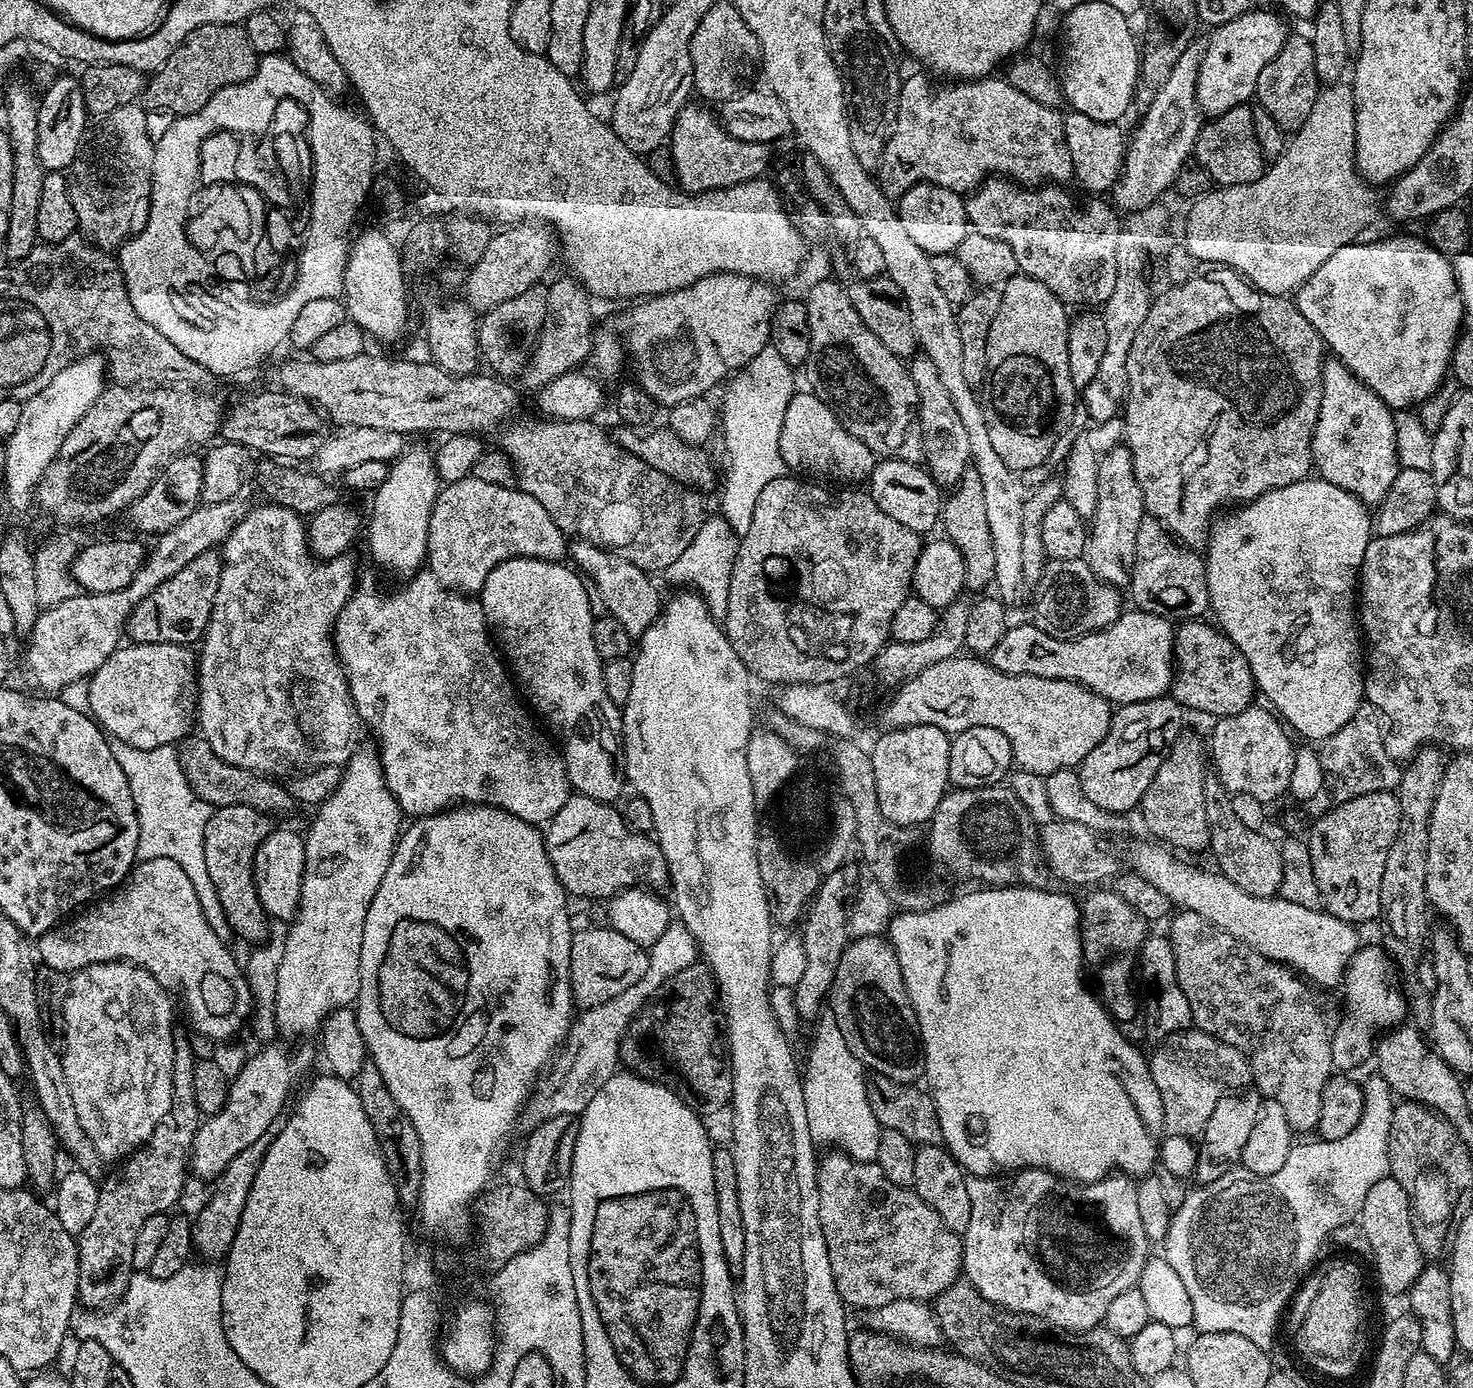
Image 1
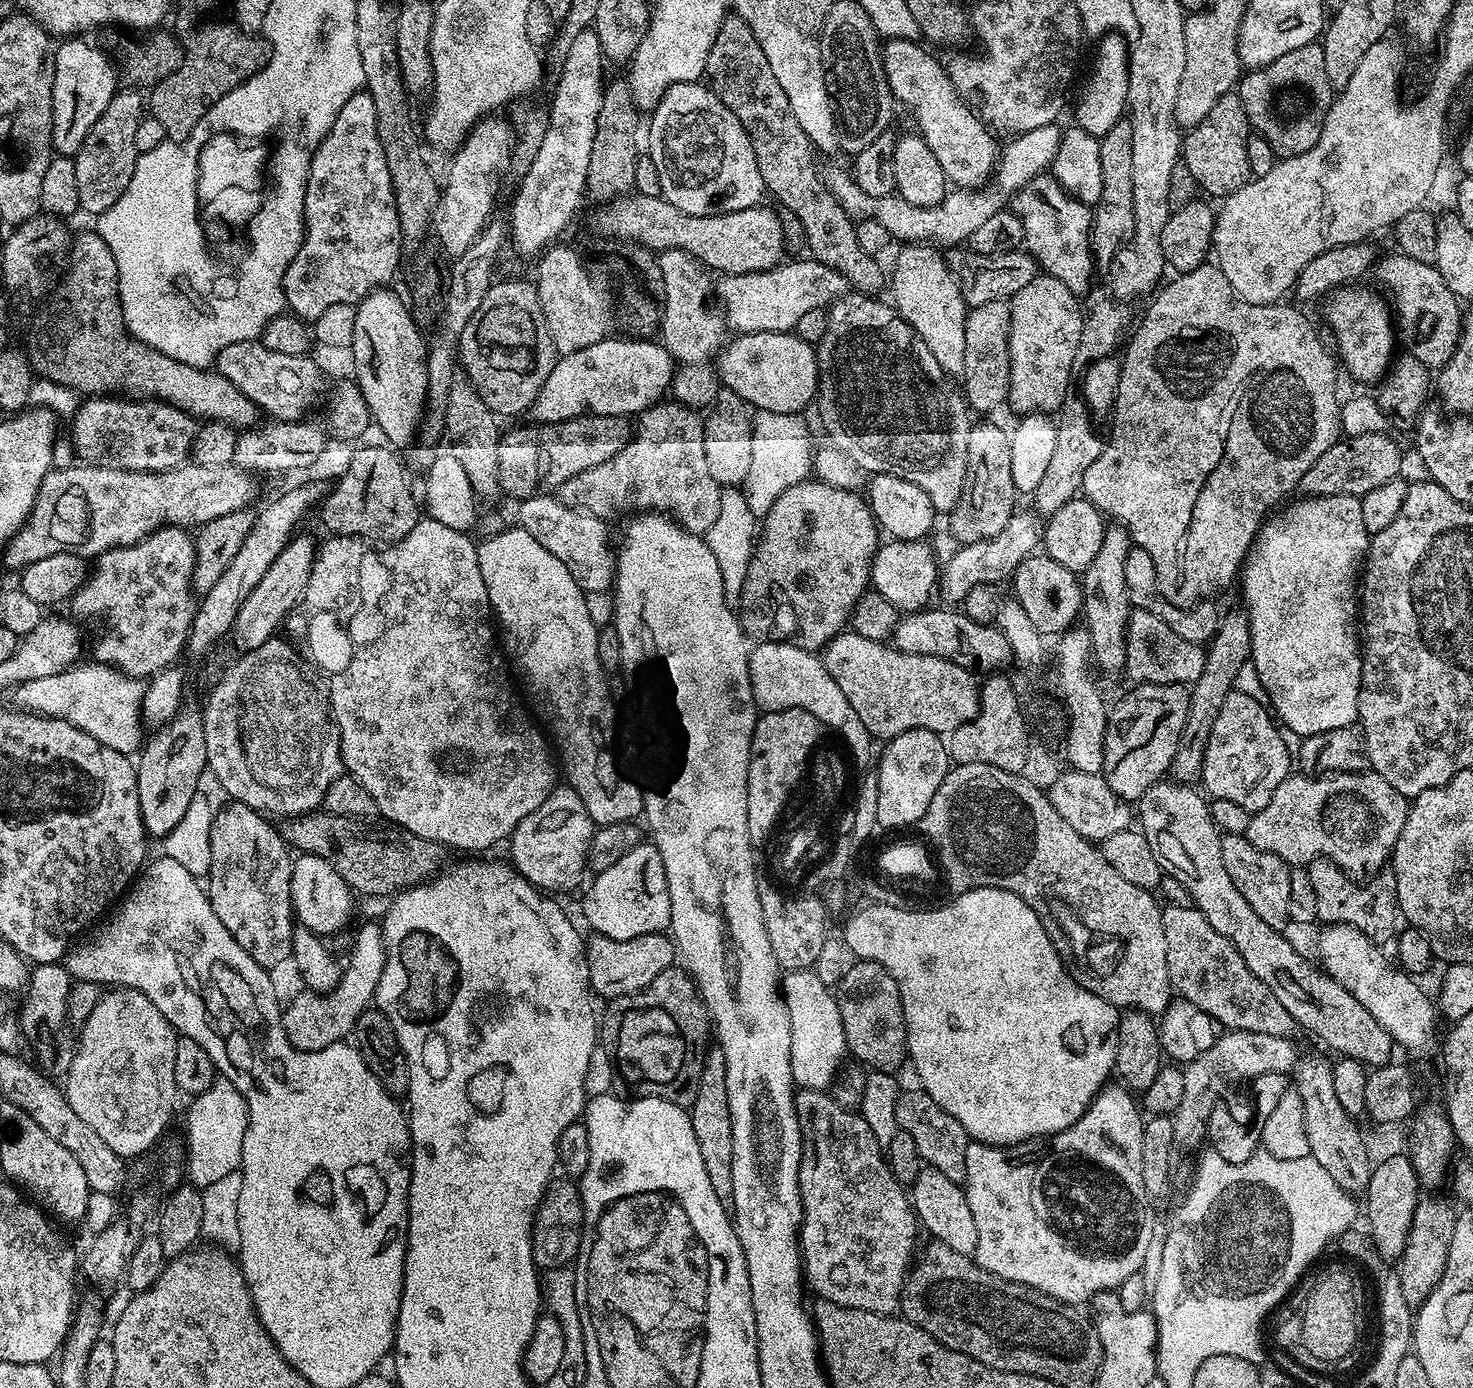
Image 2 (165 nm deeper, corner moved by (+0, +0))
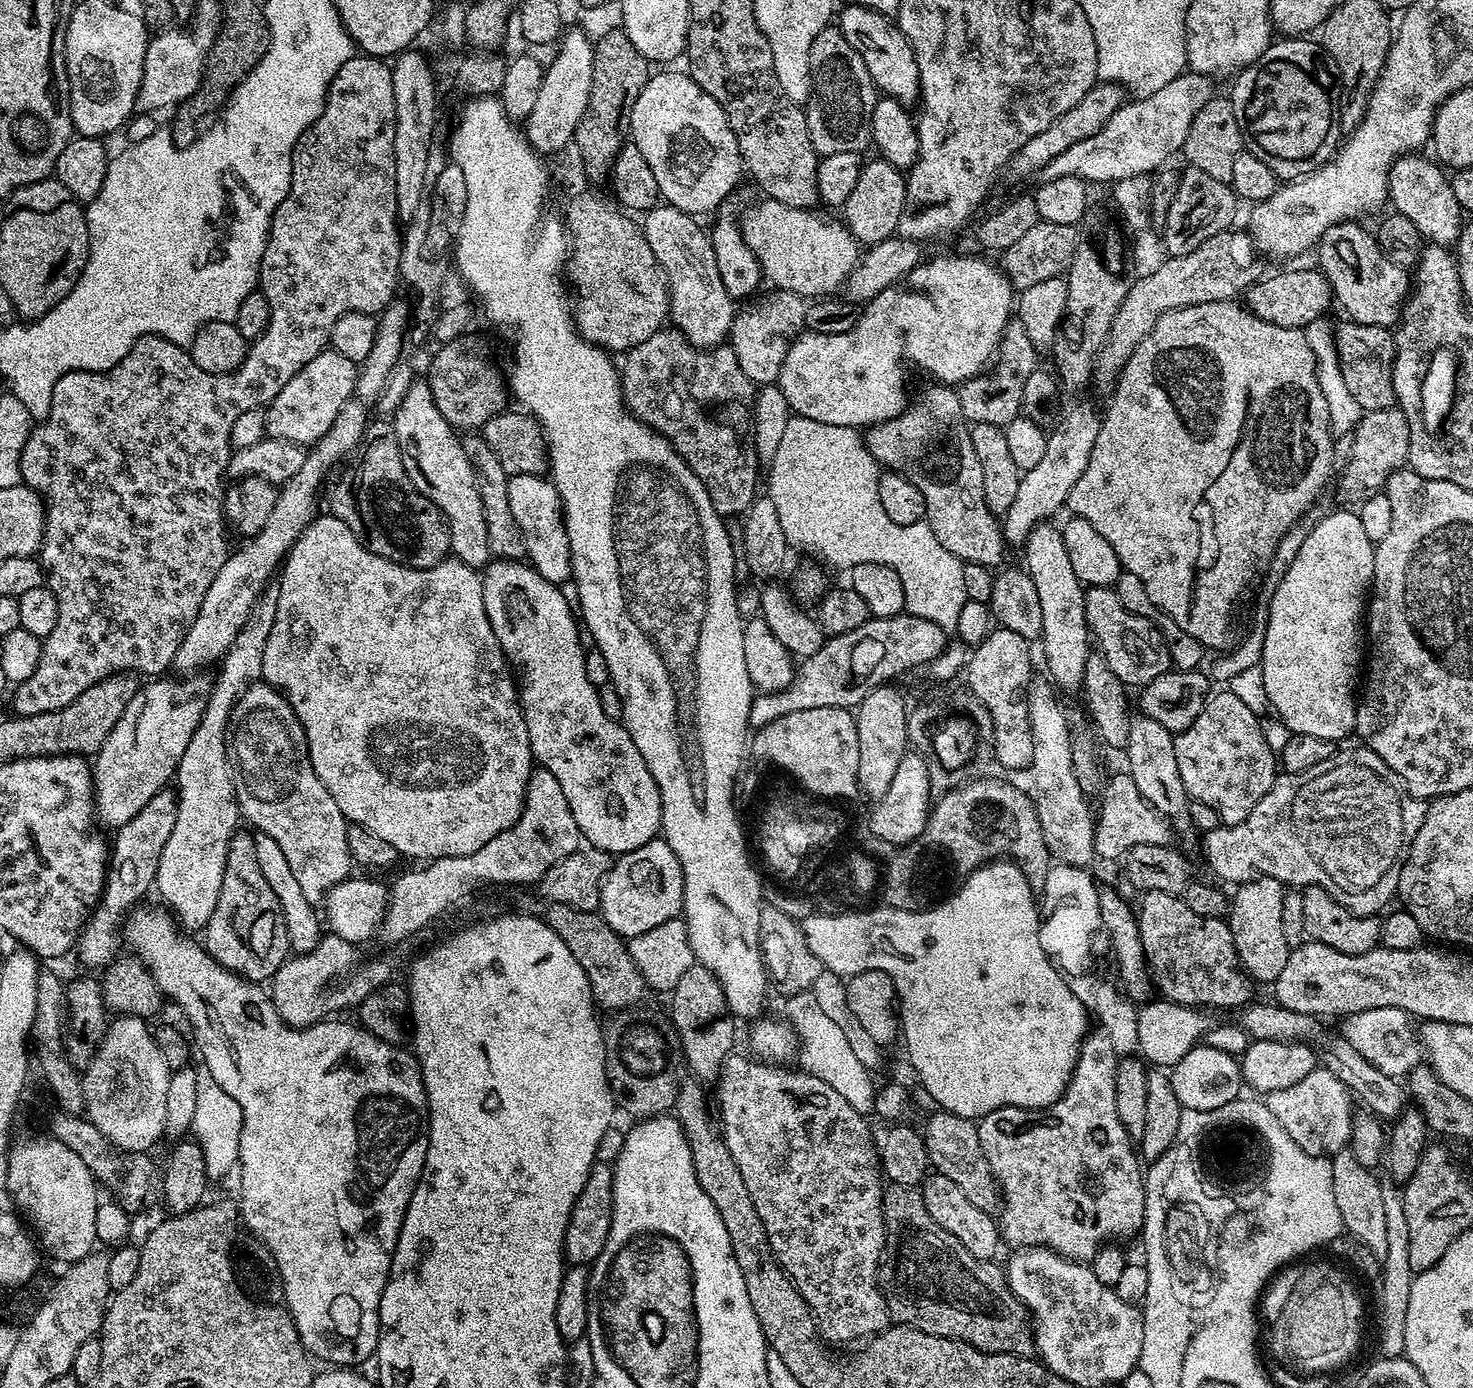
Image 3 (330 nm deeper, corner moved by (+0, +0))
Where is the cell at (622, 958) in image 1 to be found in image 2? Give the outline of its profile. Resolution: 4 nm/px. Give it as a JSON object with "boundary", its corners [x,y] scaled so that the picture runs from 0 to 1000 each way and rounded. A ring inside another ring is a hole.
{"boundary":[[[445,671],[433,676],[418,677],[407,673],[399,675],[399,708],[405,718],[418,719],[435,715],[449,699],[457,697],[460,687],[459,681],[453,674]],[[457,691],[457,692],[456,692]]]}

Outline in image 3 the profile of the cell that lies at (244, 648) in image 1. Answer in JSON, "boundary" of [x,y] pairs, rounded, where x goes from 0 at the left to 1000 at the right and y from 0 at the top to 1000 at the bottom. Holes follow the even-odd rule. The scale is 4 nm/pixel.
{"boundary":[[[181,491],[172,492],[164,500],[160,508],[158,509],[158,517],[156,519],[156,547],[160,561],[160,577],[163,579],[164,589],[168,593],[169,591],[172,594],[170,596],[174,600],[183,602],[183,604],[186,604],[186,606],[189,607],[189,612],[194,615],[194,619],[197,621],[198,629],[200,630],[200,634],[205,638],[205,642],[208,644],[208,647],[214,653],[219,652],[220,646],[225,640],[229,639],[234,634],[237,633],[240,630],[239,625],[240,626],[240,620],[239,613],[236,609],[237,593],[234,591],[232,584],[229,584],[229,578],[227,578],[227,575],[224,575],[224,569],[221,569],[221,566],[219,566],[216,558],[213,556],[213,552],[209,545],[209,535],[208,535],[208,529],[206,528],[205,520],[200,514],[198,507],[196,505],[196,502],[189,496]]]}

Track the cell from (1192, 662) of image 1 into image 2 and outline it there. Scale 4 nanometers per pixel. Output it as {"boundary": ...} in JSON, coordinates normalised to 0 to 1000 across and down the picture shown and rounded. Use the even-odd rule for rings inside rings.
{"boundary":[[[775,438],[766,440],[763,484],[771,493],[802,493],[808,494],[819,480],[819,470],[811,463],[805,463],[789,445]]]}

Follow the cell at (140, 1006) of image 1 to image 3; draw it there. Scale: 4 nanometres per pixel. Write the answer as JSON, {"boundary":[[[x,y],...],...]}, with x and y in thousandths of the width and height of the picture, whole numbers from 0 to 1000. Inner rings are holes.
{"boundary":[[[79,731],[74,737],[61,768],[56,772],[58,806],[67,811],[79,828],[87,829],[87,831],[98,831],[103,829],[100,827],[110,821],[113,811],[113,785],[115,783],[117,772],[113,768],[113,762],[110,762],[110,756],[107,756],[104,741],[100,741],[100,738],[100,734],[94,732]]]}

